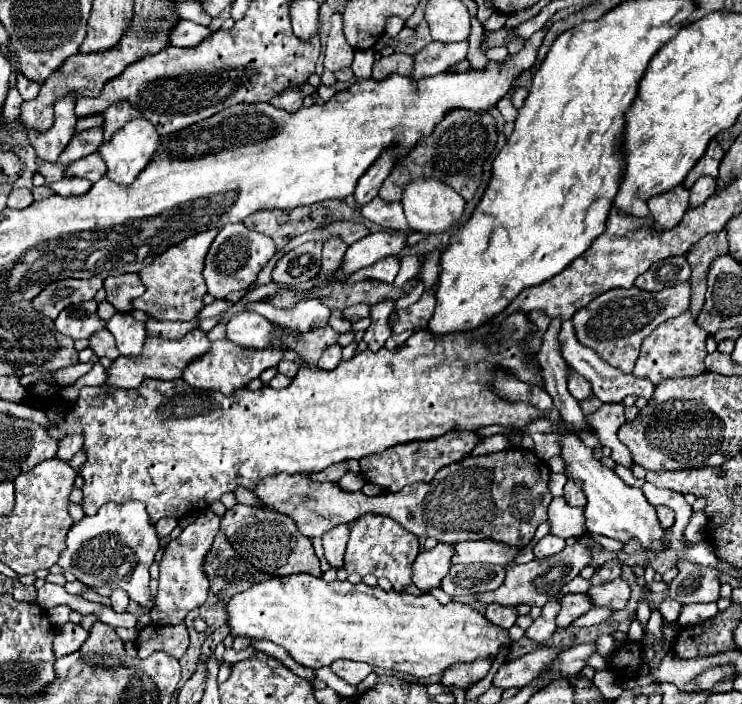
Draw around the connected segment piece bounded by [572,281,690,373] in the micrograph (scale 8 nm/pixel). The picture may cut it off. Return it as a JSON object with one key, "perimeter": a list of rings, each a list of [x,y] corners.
{"perimeter":[[[690,281],[682,285],[672,285],[658,293],[648,293],[638,287],[612,289],[596,297],[596,301],[590,301],[588,307],[578,309],[578,313],[572,317],[572,323],[576,329],[576,337],[582,345],[594,349],[612,367],[630,373],[640,353],[644,337],[648,337],[648,333],[652,333],[652,329],[656,329],[656,325],[660,325],[662,321],[678,317],[678,313],[686,313],[688,307],[690,307]]]}

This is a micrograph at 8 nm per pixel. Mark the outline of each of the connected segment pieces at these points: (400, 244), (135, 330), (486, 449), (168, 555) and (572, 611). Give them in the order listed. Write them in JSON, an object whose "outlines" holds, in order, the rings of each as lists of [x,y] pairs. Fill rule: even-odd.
{"outlines":[[[[378,231],[356,243],[352,243],[346,251],[342,273],[354,273],[362,267],[368,267],[388,255],[398,255],[404,247],[408,247],[408,235],[396,231]]],[[[114,313],[106,329],[114,335],[116,347],[122,355],[138,355],[142,351],[146,339],[146,327],[144,323],[138,323],[132,315]]],[[[492,435],[492,437],[484,437],[482,443],[478,443],[478,447],[472,451],[472,455],[488,455],[488,453],[496,453],[496,451],[504,451],[508,449],[510,443],[506,437],[502,435]]],[[[210,509],[202,511],[194,523],[190,523],[180,537],[172,539],[170,545],[166,547],[164,559],[160,561],[160,579],[158,579],[158,593],[154,597],[154,605],[150,609],[150,619],[152,623],[162,623],[162,625],[178,625],[184,621],[188,611],[198,609],[204,605],[208,591],[210,591],[210,581],[208,575],[204,573],[204,561],[208,551],[212,549],[212,541],[220,529],[220,517],[214,515]]],[[[576,593],[576,595],[566,595],[562,597],[562,609],[556,617],[556,625],[558,627],[568,627],[572,625],[572,621],[576,621],[580,615],[588,613],[594,605],[592,599],[588,597],[588,593]]]]}

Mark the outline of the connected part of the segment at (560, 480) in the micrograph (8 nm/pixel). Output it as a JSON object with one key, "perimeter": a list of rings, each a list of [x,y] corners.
{"perimeter":[[[551,473],[549,480],[549,490],[553,497],[563,496],[564,485],[567,482],[567,477],[564,473]]]}

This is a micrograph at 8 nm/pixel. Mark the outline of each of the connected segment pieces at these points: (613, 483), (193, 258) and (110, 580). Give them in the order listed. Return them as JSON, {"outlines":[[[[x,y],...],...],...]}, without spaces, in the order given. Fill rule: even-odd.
{"outlines":[[[[564,435],[562,437],[562,459],[566,461],[566,475],[580,479],[582,489],[586,493],[586,527],[588,533],[612,537],[616,541],[630,541],[636,539],[644,549],[650,549],[654,553],[660,553],[666,549],[664,535],[666,529],[660,525],[656,509],[646,501],[644,493],[636,487],[626,485],[612,469],[604,467],[576,435]]],[[[216,229],[212,233],[198,233],[196,237],[188,237],[180,245],[166,249],[162,255],[142,269],[142,283],[146,285],[146,293],[134,301],[134,307],[144,311],[148,317],[156,321],[190,321],[204,307],[202,297],[206,295],[206,283],[202,279],[204,257],[208,253],[210,243],[216,237]]],[[[140,501],[128,503],[108,503],[92,517],[84,517],[80,523],[72,525],[66,539],[66,549],[58,559],[64,571],[72,571],[78,581],[90,587],[106,585],[110,589],[124,589],[130,599],[140,605],[150,605],[150,565],[156,551],[160,549],[160,539],[156,527],[150,521],[146,507]]]]}

